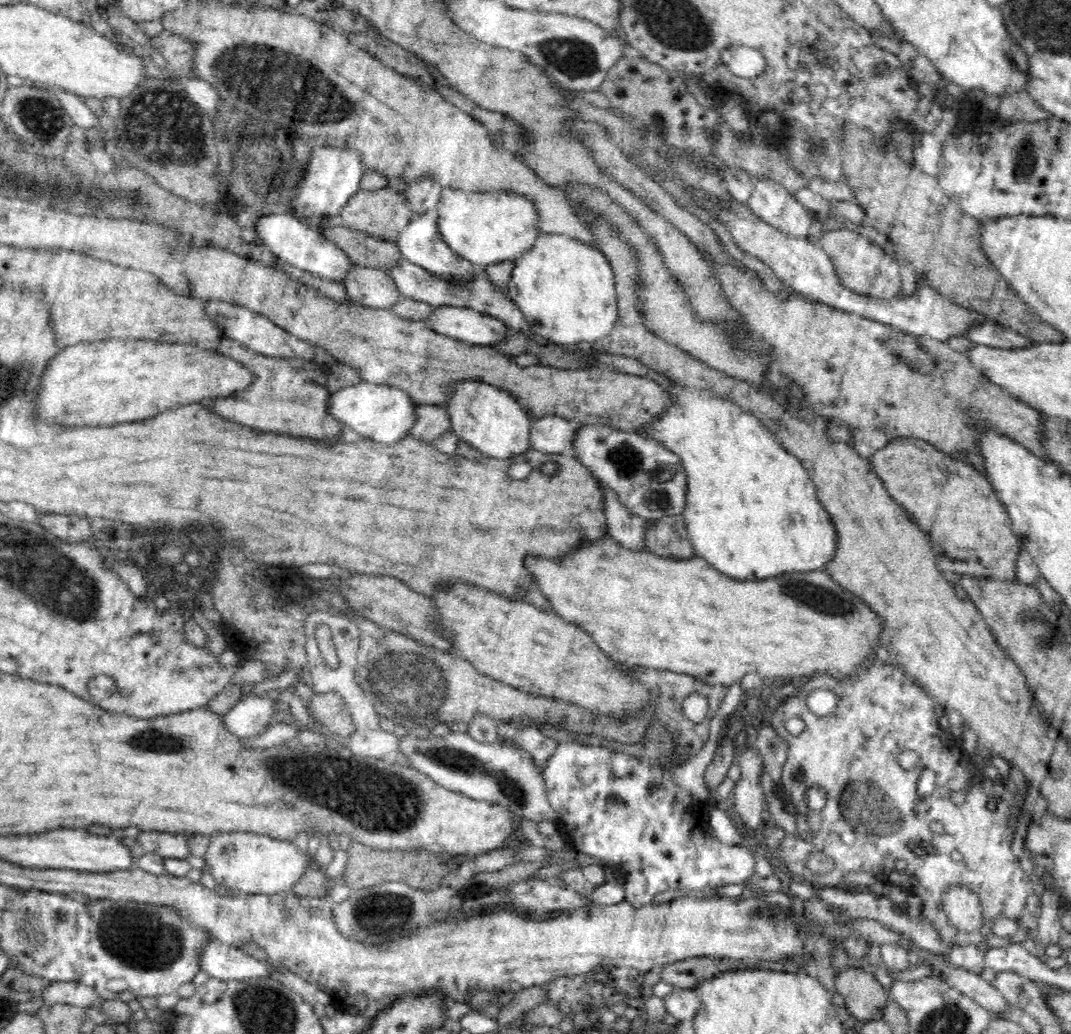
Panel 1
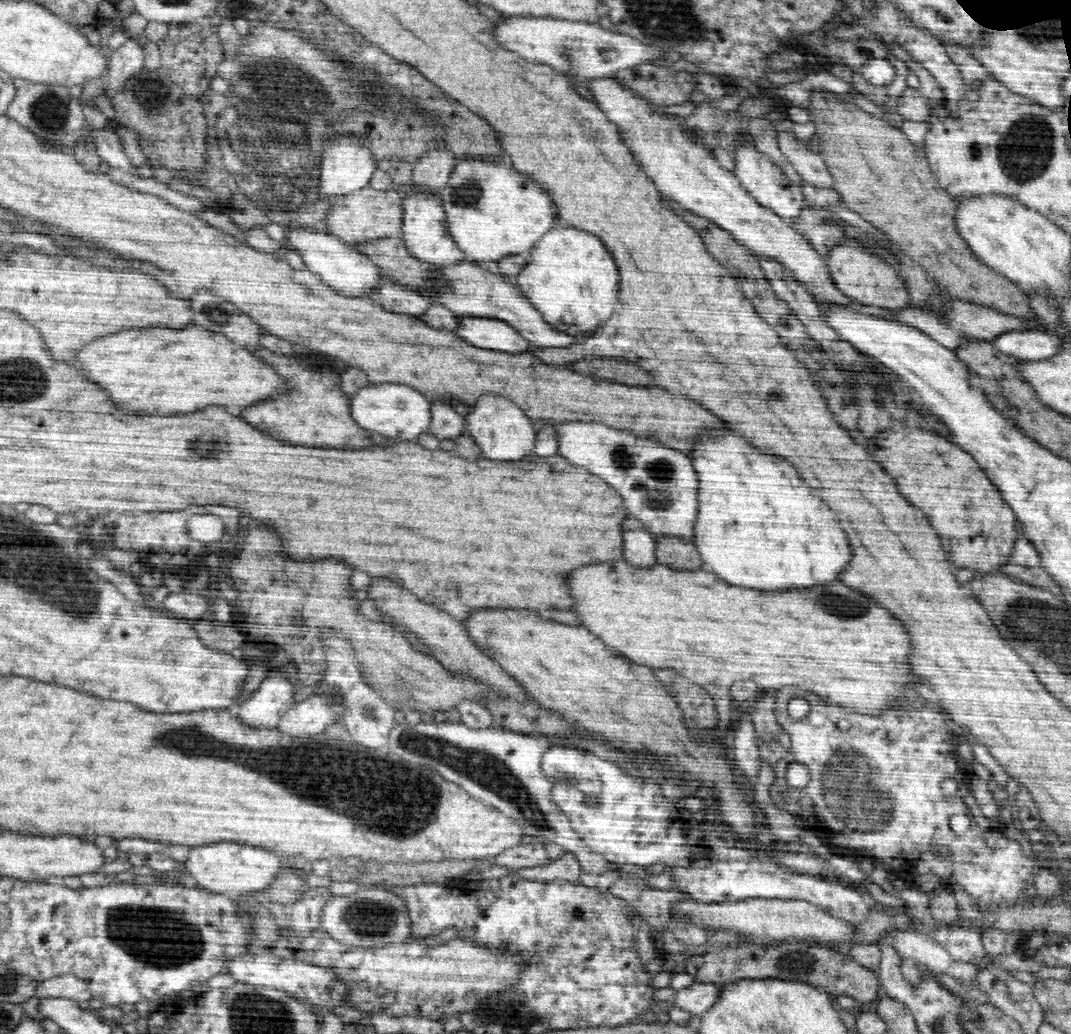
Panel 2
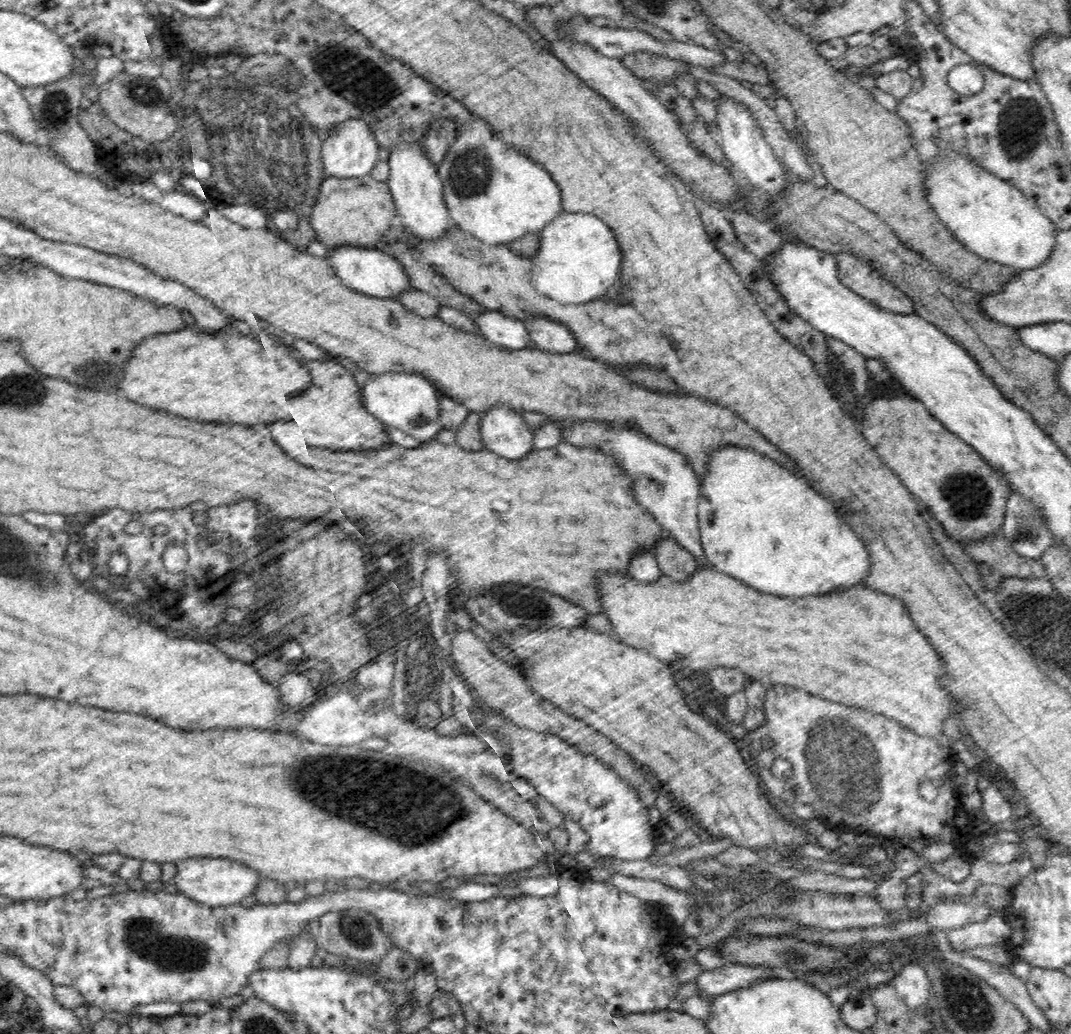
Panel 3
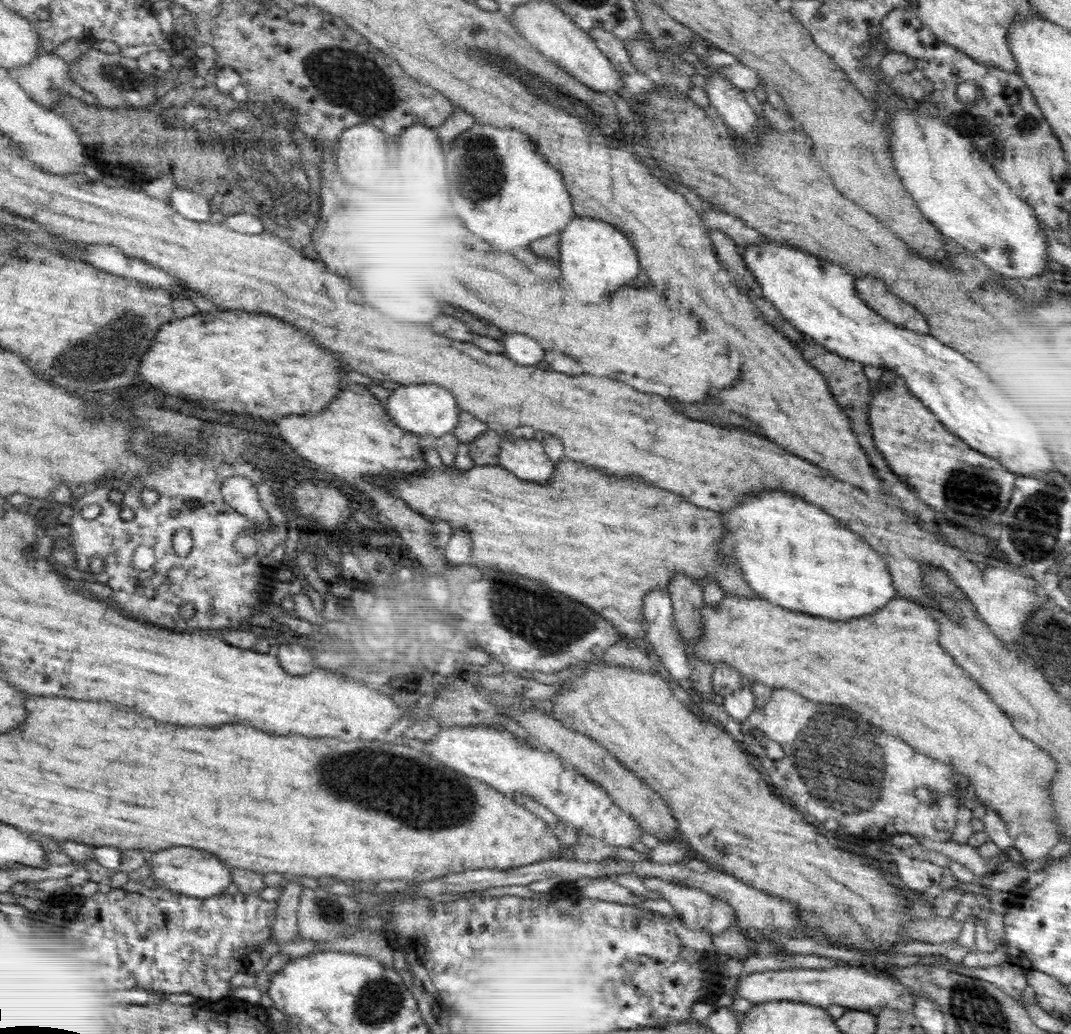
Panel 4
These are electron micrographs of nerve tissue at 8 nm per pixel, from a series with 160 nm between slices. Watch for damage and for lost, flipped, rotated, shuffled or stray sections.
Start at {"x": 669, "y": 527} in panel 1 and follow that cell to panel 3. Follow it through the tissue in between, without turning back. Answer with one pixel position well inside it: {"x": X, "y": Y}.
{"x": 676, "y": 562}

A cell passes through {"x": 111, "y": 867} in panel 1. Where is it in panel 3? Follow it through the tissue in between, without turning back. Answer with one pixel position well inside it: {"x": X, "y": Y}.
{"x": 6, "y": 866}

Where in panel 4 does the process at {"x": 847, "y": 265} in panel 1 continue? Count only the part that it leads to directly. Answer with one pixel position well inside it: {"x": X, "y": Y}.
{"x": 887, "y": 304}

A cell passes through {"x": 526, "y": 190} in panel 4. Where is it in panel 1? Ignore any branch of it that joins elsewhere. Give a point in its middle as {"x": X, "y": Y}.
{"x": 486, "y": 229}

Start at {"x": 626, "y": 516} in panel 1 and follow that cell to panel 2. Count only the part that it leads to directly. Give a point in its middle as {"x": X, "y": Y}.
{"x": 640, "y": 548}

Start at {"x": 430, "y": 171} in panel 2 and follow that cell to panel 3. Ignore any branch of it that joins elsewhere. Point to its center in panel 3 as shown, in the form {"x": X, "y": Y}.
{"x": 442, "y": 134}

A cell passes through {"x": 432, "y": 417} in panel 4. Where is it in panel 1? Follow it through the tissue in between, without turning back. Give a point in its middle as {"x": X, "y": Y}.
{"x": 383, "y": 413}

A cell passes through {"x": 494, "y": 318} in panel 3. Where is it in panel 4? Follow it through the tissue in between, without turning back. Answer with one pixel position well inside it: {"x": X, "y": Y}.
{"x": 525, "y": 351}

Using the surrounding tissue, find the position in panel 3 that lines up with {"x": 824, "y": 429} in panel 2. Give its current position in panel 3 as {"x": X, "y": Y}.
{"x": 819, "y": 418}

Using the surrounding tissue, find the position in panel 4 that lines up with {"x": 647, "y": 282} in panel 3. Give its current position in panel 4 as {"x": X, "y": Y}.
{"x": 652, "y": 293}

